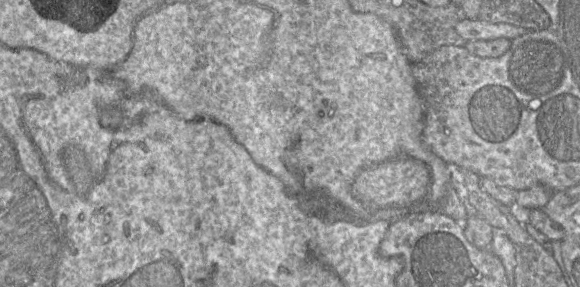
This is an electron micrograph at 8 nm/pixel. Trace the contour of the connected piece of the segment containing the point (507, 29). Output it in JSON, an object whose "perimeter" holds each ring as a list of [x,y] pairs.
{"perimeter":[[[465,18],[458,22],[455,30],[462,39],[462,43],[468,41],[492,41],[499,38],[513,40],[530,30],[506,23],[489,23],[479,19],[470,20]]]}

